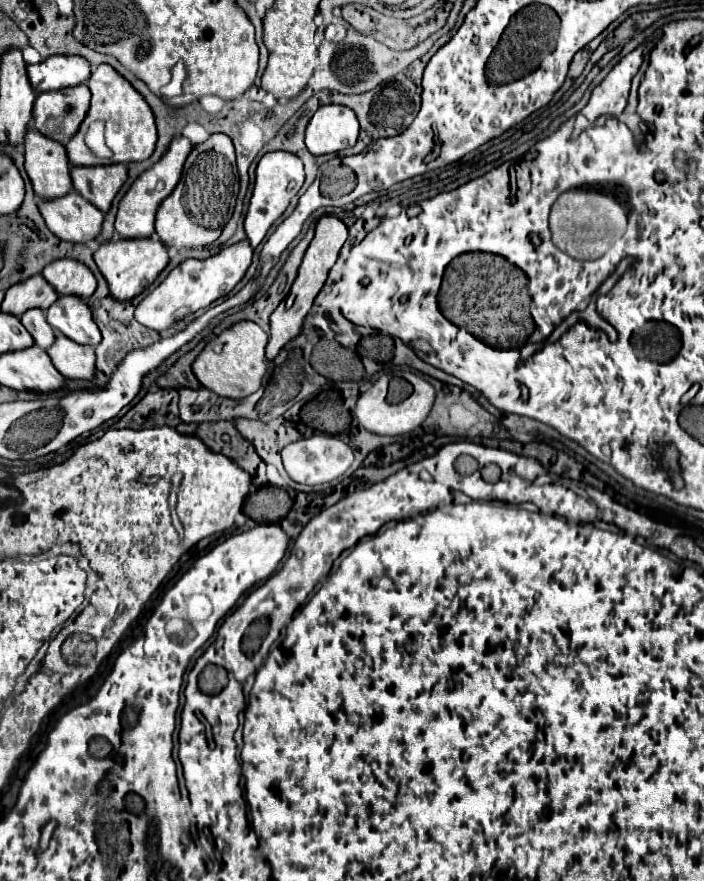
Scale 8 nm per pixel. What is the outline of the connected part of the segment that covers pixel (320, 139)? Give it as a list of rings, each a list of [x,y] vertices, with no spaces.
[[[324,105],[308,123],[306,147],[312,155],[336,153],[352,147],[358,139],[358,131],[360,123],[352,109],[344,105]]]

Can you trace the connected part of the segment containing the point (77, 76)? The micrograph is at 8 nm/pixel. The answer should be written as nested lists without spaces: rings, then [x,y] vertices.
[[[52,55],[44,59],[42,63],[28,65],[28,77],[32,87],[42,93],[42,91],[54,91],[54,89],[64,89],[64,87],[74,87],[90,79],[90,63],[80,57],[80,55]]]

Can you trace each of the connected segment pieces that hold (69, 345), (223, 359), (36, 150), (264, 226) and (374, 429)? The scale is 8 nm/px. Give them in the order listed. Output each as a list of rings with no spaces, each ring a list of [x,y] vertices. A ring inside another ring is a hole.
[[[58,335],[54,345],[48,349],[48,355],[54,363],[54,367],[70,379],[92,379],[94,377],[94,347],[90,345],[78,345],[70,341],[68,337]]]
[[[252,321],[234,323],[202,349],[202,353],[196,357],[192,365],[192,371],[202,387],[214,391],[220,397],[232,399],[248,397],[250,393],[260,389],[262,379],[266,375],[266,355],[264,355],[266,343],[268,343],[266,331],[262,331]]]
[[[28,127],[24,137],[24,153],[26,173],[38,197],[54,199],[72,189],[70,161],[62,143],[48,139],[34,127]]]
[[[272,151],[266,153],[256,167],[256,183],[254,183],[254,191],[252,191],[252,199],[250,199],[250,207],[244,219],[244,229],[248,235],[248,241],[252,247],[258,247],[258,243],[266,237],[268,229],[272,227],[272,223],[286,211],[290,199],[298,193],[298,189],[304,183],[304,165],[298,157],[294,157],[294,153],[286,153],[286,151]],[[290,181],[294,181],[294,189],[288,189]]]
[[[404,371],[402,377],[414,387],[414,393],[408,399],[404,399],[402,403],[396,403],[396,405],[386,403],[386,391],[388,391],[390,375],[382,375],[368,391],[364,391],[360,395],[360,399],[356,403],[354,417],[356,417],[358,425],[362,425],[364,429],[368,429],[370,433],[376,433],[376,435],[404,435],[404,433],[414,431],[426,419],[426,415],[430,413],[430,407],[434,403],[434,387],[416,373]]]

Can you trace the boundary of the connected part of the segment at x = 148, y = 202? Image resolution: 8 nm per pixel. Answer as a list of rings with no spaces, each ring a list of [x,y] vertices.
[[[184,135],[174,137],[168,151],[162,155],[162,159],[158,163],[154,163],[148,171],[144,171],[132,183],[128,193],[122,197],[120,207],[118,207],[118,215],[116,215],[116,231],[120,233],[120,237],[124,237],[124,239],[144,239],[144,237],[150,237],[154,233],[154,213],[156,213],[158,205],[172,193],[172,189],[180,181],[182,165],[186,161],[186,155],[190,153],[190,149],[192,149],[192,143],[190,143],[188,137],[184,137]]]

